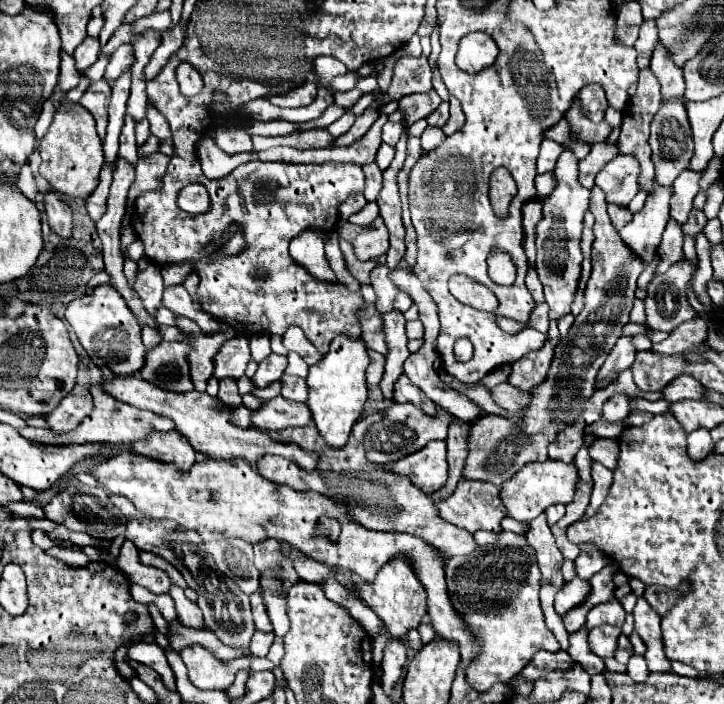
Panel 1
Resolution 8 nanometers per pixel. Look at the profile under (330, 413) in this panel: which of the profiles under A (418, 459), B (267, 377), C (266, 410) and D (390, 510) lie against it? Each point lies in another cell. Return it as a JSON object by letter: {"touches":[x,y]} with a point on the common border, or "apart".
{"A":"apart","B":"apart","C":{"touches":[309,411]},"D":{"touches":[324,439]}}

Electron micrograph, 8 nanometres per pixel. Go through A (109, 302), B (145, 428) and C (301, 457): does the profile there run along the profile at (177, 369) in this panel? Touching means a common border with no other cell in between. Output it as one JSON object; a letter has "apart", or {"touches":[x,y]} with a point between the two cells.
{"A":{"touches":[144,363]},"B":"apart","C":{"touches":[162,388]}}

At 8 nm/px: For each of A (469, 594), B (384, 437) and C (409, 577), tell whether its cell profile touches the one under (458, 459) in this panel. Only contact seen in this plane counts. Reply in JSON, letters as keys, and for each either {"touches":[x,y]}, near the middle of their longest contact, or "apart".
{"A":"apart","B":{"touches":[447,429]},"C":"apart"}

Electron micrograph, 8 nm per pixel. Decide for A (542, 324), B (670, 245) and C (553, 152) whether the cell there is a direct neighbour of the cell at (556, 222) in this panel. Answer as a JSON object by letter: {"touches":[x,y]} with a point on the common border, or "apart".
{"A":{"touches":[548,310]},"B":"apart","C":{"touches":[558,158]}}

